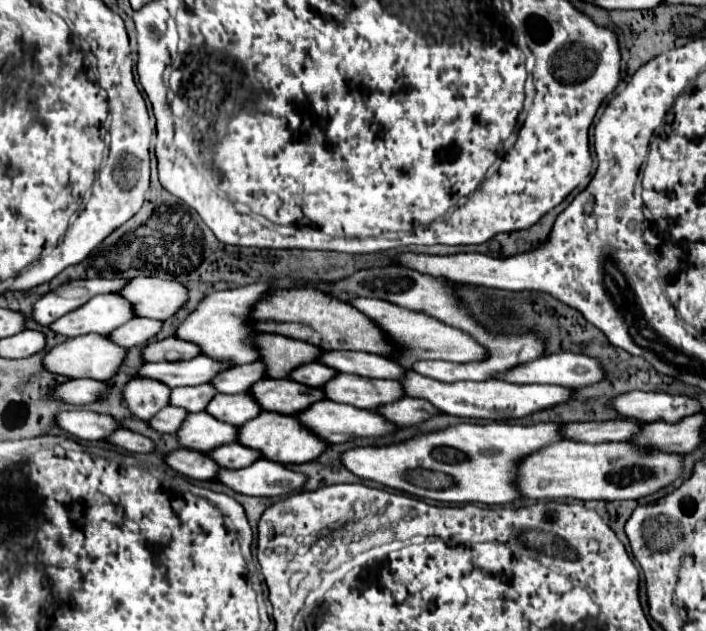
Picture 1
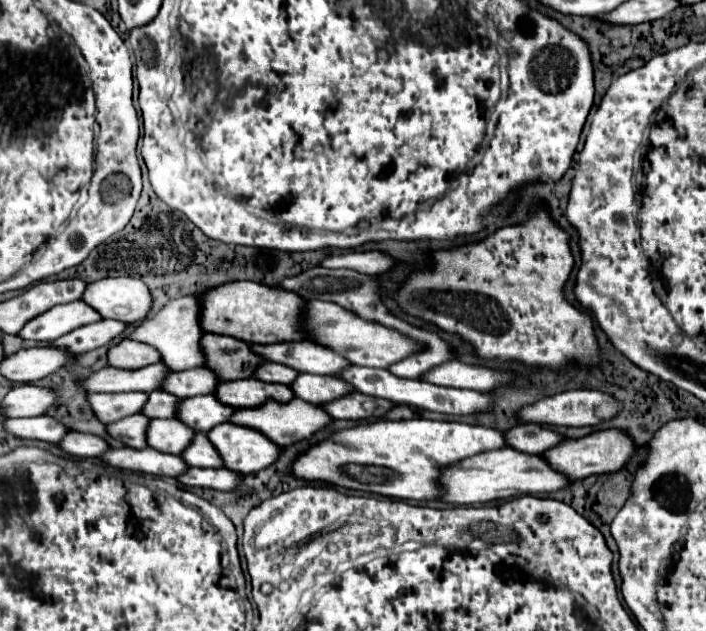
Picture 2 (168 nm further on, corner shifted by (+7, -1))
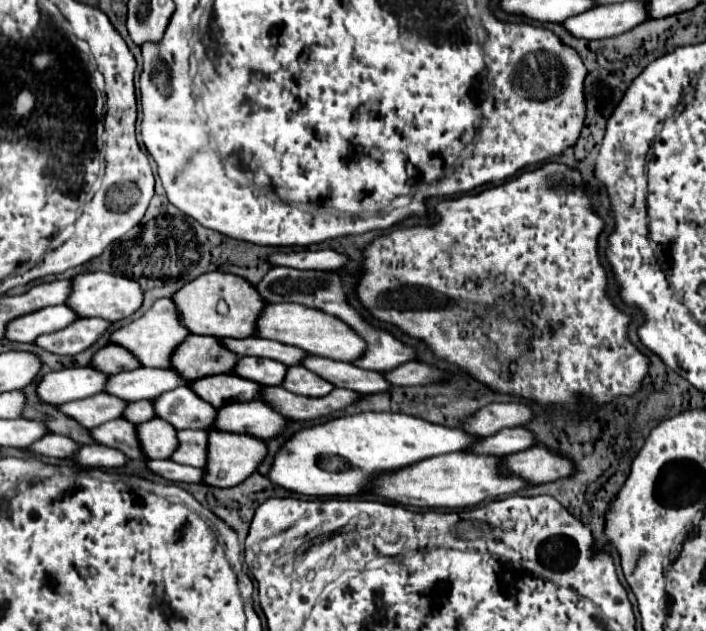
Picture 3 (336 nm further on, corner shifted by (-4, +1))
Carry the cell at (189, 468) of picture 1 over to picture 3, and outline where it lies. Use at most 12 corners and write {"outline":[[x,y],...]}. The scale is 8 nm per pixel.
{"outline":[[86,445],[74,459],[84,467],[122,467],[126,455]]}

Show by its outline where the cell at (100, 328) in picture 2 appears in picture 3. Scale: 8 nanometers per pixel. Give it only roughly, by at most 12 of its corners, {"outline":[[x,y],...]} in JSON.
{"outline":[[100,317],[76,319],[36,345],[56,355],[78,355],[108,331]]}

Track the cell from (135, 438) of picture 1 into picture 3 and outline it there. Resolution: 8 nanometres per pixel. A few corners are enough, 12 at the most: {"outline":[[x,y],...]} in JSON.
{"outline":[[50,433],[30,445],[46,457],[68,459],[78,453],[70,437]]}

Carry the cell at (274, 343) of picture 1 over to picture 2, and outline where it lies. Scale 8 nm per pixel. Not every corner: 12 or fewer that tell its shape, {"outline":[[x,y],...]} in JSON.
{"outline":[[203,335],[205,367],[219,381],[251,377],[263,359],[249,343]]}

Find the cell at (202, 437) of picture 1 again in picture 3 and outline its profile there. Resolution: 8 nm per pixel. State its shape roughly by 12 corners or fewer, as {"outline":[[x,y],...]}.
{"outline":[[160,417],[138,425],[150,459],[170,459],[178,431]]}

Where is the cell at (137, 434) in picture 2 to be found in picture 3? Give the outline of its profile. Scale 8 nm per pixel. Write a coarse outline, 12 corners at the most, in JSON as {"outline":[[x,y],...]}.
{"outline":[[124,417],[92,429],[106,447],[148,461],[138,445],[138,425]]}

